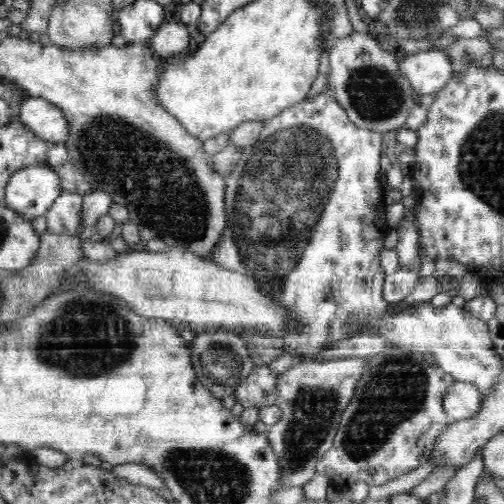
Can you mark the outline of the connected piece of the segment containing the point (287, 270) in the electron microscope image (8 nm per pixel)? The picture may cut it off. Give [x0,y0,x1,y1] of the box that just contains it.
[210,90,391,357]

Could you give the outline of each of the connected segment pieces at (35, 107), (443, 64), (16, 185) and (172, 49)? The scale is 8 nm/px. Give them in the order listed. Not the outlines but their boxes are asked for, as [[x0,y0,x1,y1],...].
[[19,96,68,143],[399,50,455,94],[4,163,62,221],[146,22,190,59]]

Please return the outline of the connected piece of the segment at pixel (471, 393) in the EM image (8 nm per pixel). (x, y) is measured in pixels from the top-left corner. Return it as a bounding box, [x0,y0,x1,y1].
[443,380,484,421]

